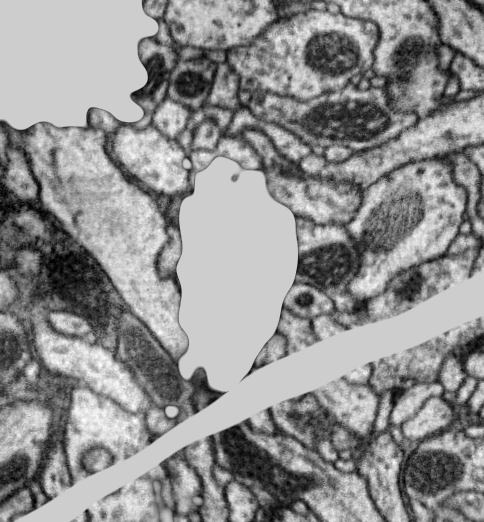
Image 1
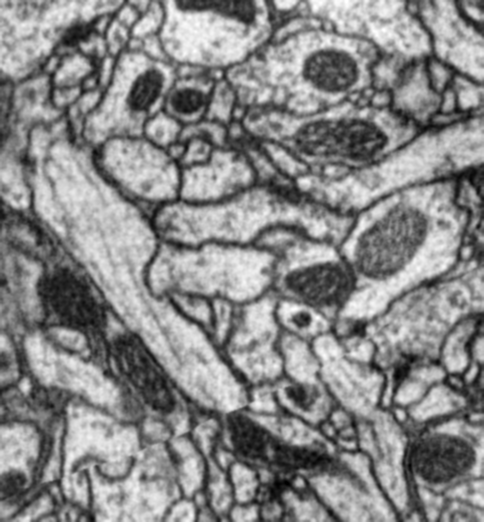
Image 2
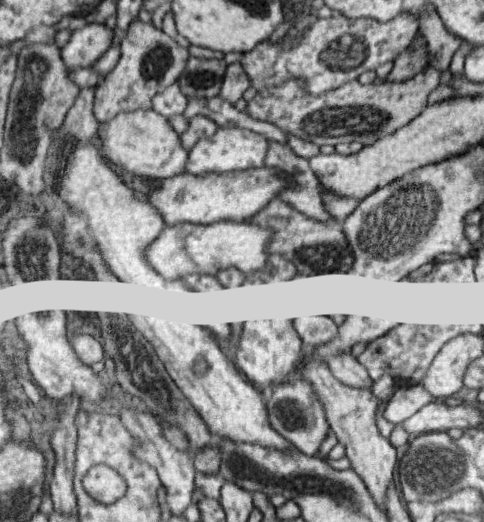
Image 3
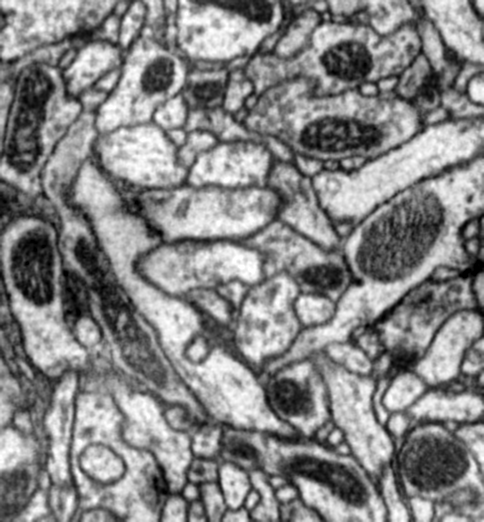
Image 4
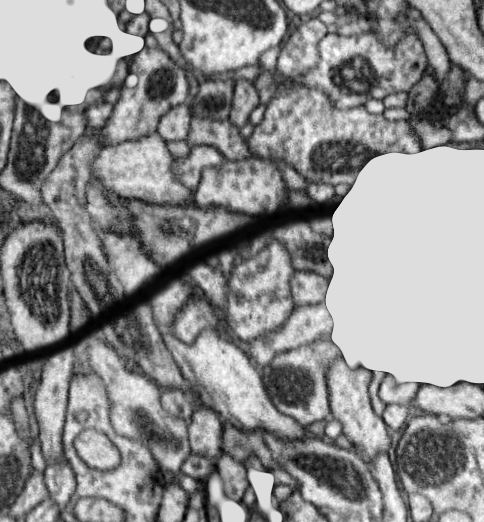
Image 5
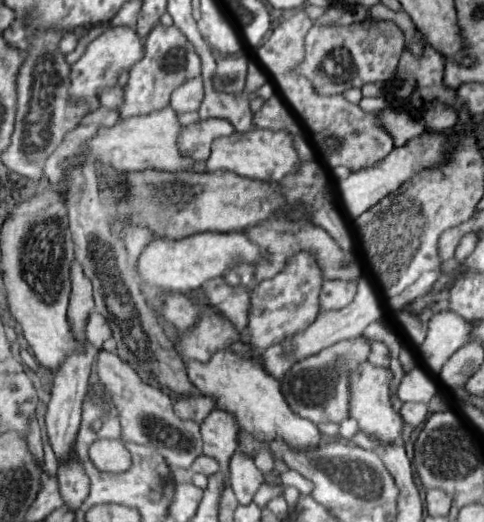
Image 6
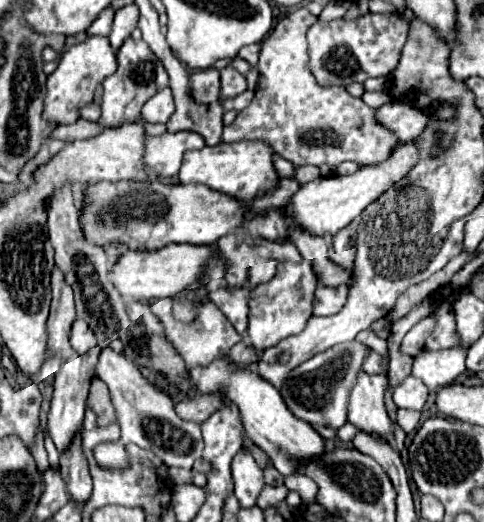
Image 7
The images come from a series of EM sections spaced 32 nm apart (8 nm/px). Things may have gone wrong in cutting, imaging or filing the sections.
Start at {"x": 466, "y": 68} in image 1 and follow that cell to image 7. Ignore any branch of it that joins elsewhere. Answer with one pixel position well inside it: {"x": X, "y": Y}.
{"x": 482, "y": 93}

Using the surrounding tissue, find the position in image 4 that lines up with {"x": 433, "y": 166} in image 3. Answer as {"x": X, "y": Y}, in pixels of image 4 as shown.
{"x": 434, "y": 179}

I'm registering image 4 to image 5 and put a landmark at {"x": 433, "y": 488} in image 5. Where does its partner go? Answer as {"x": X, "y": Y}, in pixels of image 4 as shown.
{"x": 434, "y": 492}

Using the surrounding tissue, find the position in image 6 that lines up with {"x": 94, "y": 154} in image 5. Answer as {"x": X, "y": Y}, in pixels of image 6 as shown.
{"x": 102, "y": 132}

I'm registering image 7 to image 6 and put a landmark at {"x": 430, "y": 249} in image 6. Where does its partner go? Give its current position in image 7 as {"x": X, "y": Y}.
{"x": 458, "y": 235}

